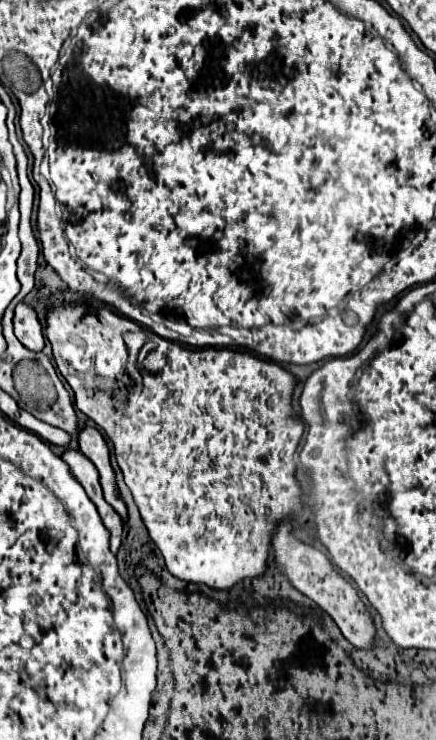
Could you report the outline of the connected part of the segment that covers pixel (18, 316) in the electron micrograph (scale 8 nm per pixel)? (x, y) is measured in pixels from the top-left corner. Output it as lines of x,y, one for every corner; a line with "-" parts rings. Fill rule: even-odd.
19,303
15,307
15,317
13,317
13,329
15,329
15,335
17,339
29,349
29,351
35,351
39,353
45,345
45,337
43,337
43,327
37,319
37,313
25,305
25,303

